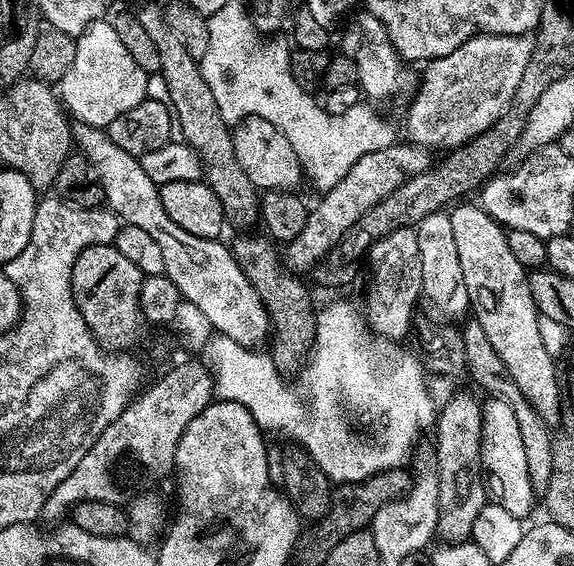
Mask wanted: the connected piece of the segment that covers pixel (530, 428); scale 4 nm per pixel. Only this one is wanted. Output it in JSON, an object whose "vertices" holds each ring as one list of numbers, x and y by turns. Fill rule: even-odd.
{"vertices":[[467,319,467,323,461,327,464,340,464,352,466,360,466,372,471,378,491,397,502,399,513,409,514,417,517,418,517,425,521,431,522,445,525,446,526,466,529,469,531,486,538,492,543,492,549,486,550,475,553,471,553,450,552,434,548,432,549,427,546,422,538,416,538,412,533,405,526,400,524,393,514,384,502,359,498,357,498,352,492,347,487,339,486,332,482,326,473,319]]}

